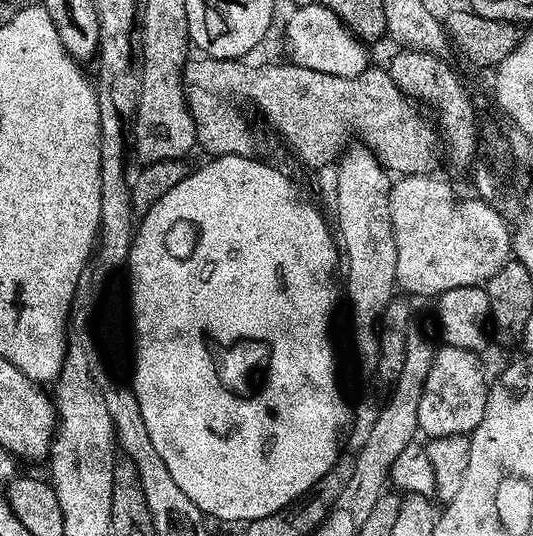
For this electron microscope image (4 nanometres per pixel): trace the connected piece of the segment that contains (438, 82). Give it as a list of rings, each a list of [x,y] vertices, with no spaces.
[[[400,48],[393,54],[392,61],[387,61],[386,67],[390,78],[394,78],[396,85],[407,96],[412,97],[413,100],[427,106],[429,109],[436,108],[436,112],[434,111],[434,123],[440,133],[443,155],[446,157],[447,163],[449,160],[454,167],[464,168],[476,156],[476,136],[478,140],[476,108],[472,105],[472,96],[468,93],[467,86],[460,81],[459,74],[446,61],[447,59],[444,56],[435,56],[433,52],[423,52],[417,48]]]

